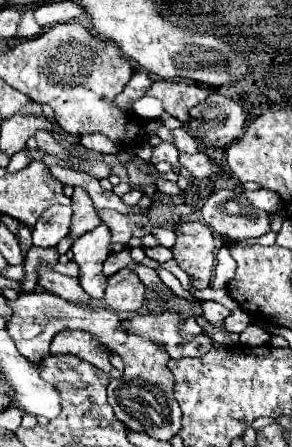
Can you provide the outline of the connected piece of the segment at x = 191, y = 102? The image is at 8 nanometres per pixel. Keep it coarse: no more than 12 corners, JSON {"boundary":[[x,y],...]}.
{"boundary":[[157,80],[147,90],[183,124],[209,90],[197,84]]}

